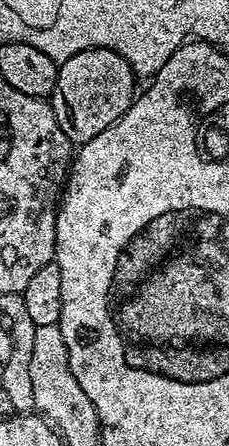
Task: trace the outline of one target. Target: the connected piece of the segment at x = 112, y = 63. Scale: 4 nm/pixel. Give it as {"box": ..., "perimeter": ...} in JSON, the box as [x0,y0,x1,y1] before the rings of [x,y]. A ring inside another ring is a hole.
{"box":[51,50,135,144],"perimeter":[[[84,50],[60,63],[57,68],[57,83],[51,95],[51,105],[59,128],[70,143],[80,144],[95,140],[103,128],[111,128],[135,97],[135,75],[131,64],[114,50]]]}

